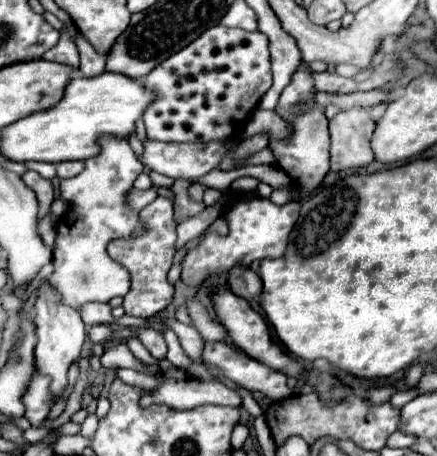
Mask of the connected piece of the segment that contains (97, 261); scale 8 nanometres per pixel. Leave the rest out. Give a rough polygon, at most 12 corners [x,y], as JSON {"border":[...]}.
{"border":[[99,140],[61,180],[75,212],[57,224],[63,302],[107,302],[131,288],[107,244],[139,232],[125,204],[143,164],[129,142]]}

